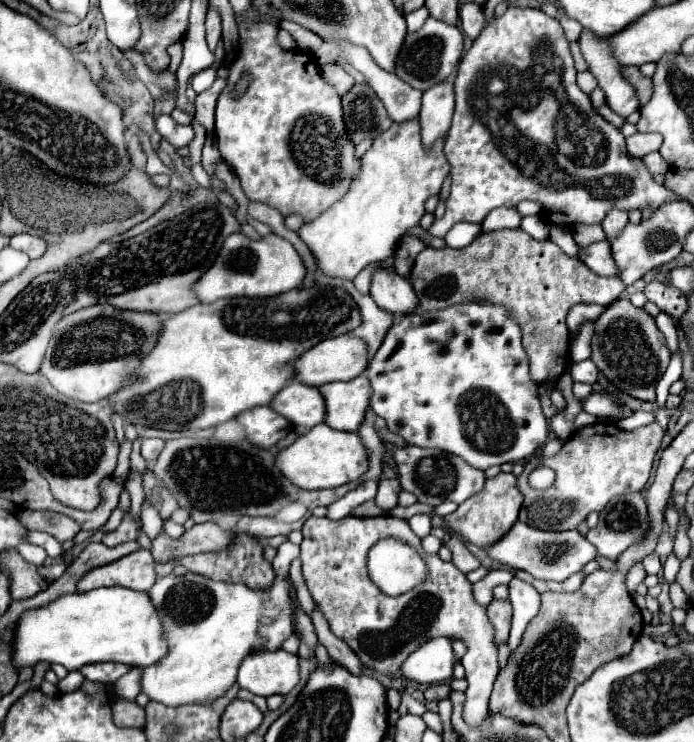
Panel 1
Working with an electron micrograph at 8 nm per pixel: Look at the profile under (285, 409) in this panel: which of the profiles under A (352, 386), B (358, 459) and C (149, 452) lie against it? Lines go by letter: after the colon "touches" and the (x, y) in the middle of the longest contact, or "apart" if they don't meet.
A: touches (324, 404)
B: touches (312, 427)
C: apart

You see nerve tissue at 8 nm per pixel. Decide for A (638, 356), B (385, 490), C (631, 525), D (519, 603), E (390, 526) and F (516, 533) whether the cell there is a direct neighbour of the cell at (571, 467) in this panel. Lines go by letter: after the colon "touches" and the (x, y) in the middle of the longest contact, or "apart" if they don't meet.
A: apart
B: apart
C: touches (618, 495)
D: apart
E: apart
F: touches (544, 529)

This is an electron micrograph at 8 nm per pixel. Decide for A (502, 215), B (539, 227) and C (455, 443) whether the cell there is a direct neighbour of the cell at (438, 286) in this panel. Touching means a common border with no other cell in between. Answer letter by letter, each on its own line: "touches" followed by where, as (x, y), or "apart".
A: touches (500, 229)
B: touches (531, 236)
C: touches (520, 339)

